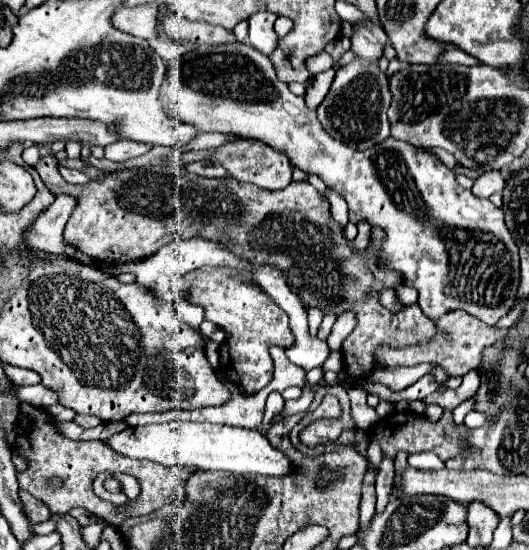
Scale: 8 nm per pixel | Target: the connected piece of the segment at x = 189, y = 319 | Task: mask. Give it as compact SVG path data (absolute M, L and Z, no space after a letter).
M182 298L182 304L186 304L186 312L184 312L184 322L198 328L200 322L204 320L204 310L200 306L192 306L186 298Z

